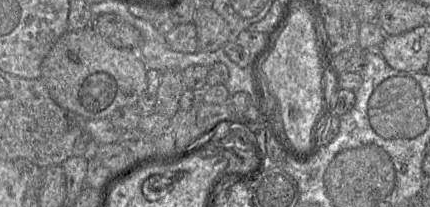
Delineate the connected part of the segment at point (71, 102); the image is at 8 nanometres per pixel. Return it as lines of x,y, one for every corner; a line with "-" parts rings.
91,27
67,31
44,58
40,78
51,98
86,120
105,119
125,106
135,106
147,89
147,67
137,50
121,49
105,41

